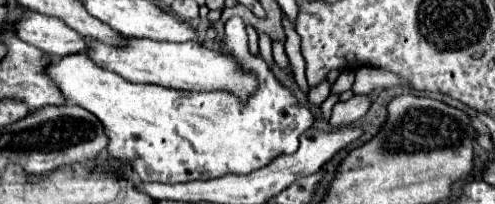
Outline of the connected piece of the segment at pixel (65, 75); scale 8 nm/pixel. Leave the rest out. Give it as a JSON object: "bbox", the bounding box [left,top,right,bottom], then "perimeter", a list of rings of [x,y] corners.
{"bbox":[47,16,315,184],"perimeter":[[[239,16],[227,20],[225,32],[225,52],[231,52],[231,56],[243,60],[247,68],[255,68],[255,72],[263,76],[263,88],[259,88],[259,96],[255,96],[255,100],[251,100],[247,108],[243,108],[243,104],[235,104],[235,100],[231,100],[227,92],[179,92],[173,88],[159,88],[157,84],[133,84],[115,72],[99,68],[87,54],[53,60],[47,72],[51,78],[55,78],[57,86],[71,104],[77,104],[93,112],[101,120],[101,124],[105,126],[105,134],[109,138],[107,152],[111,156],[129,160],[135,172],[139,174],[141,182],[175,184],[191,180],[211,180],[227,172],[249,174],[253,170],[267,166],[279,154],[293,154],[299,146],[299,136],[303,134],[303,130],[315,124],[315,116],[307,106],[301,106],[299,100],[291,94],[291,90],[287,90],[275,78],[275,74],[267,68],[263,58],[255,58],[249,54],[245,24],[243,20],[239,20]]]}

